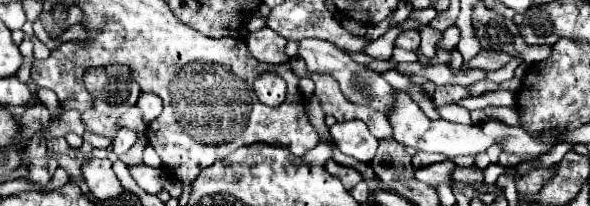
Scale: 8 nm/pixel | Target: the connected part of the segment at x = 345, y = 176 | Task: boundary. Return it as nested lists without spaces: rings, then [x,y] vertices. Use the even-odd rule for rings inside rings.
[[[328,160],[324,168],[326,168],[326,172],[328,172],[328,174],[336,176],[336,178],[342,182],[342,186],[344,186],[346,190],[352,190],[352,188],[362,180],[362,174],[360,174],[356,168],[340,166],[340,164],[336,164],[334,160]]]

